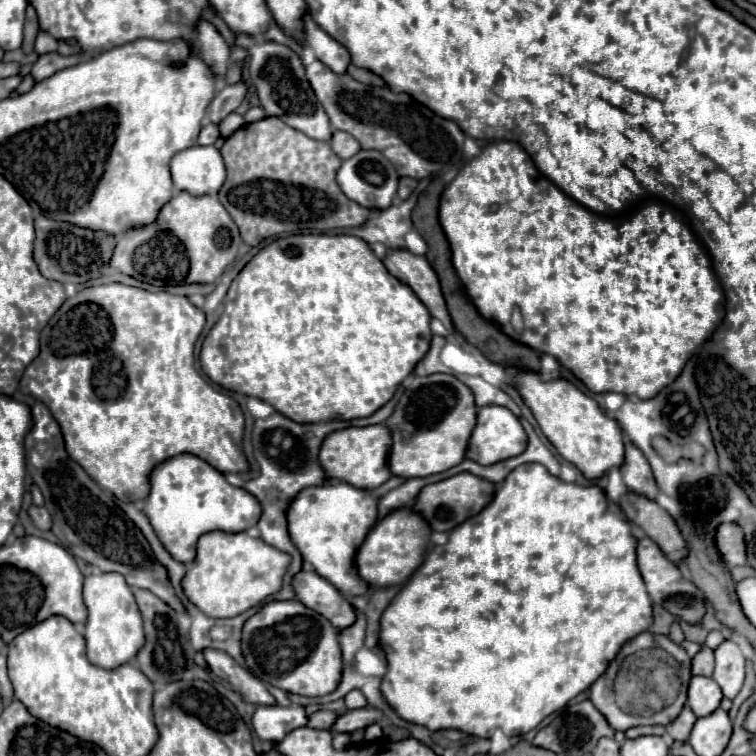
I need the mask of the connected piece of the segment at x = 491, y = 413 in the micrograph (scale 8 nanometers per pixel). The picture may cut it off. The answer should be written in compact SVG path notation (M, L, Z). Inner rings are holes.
M486 405L478 409L478 419L474 425L474 431L470 435L468 441L468 449L466 449L466 457L480 463L480 465L494 465L498 461L510 459L520 455L526 449L526 433L518 421L518 417L500 405Z

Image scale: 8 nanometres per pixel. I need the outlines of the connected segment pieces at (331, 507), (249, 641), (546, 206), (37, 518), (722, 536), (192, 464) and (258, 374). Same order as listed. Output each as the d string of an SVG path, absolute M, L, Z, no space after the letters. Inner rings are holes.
M334 481L326 485L302 489L286 509L288 533L302 559L314 567L318 575L328 579L344 597L362 595L368 585L356 573L354 557L366 533L376 523L378 501L350 483Z
M298 599L268 601L262 605L242 627L242 655L258 679L296 695L328 695L338 687L342 675L338 629Z
M498 141L498 143L486 145L478 157L474 157L470 163L466 163L460 169L456 179L442 193L440 225L442 225L444 235L452 249L452 265L454 265L460 281L464 283L466 293L474 301L476 309L482 313L482 317L496 323L510 339L516 339L540 353L548 353L548 355L556 357L560 361L560 365L570 369L594 393L616 391L616 393L624 393L624 395L636 395L638 399L652 399L662 387L666 387L680 375L690 353L724 319L724 291L710 267L710 259L708 259L706 251L702 249L702 245L694 237L690 225L684 223L684 219L678 211L674 211L664 201L650 201L650 203L644 203L634 213L616 217L616 223L610 217L604 219L602 215L588 211L586 207L576 203L572 197L564 195L552 181L548 181L536 169L530 155L526 155L526 151L518 143L512 143L512 141ZM514 307L520 307L522 317L524 317L526 329L522 335L516 335L510 327L510 315L512 315Z
M30 507L28 515L30 515L32 523L42 531L48 531L52 527L52 519L50 519L50 513L46 511L46 507Z
M722 523L714 535L722 563L728 567L746 565L746 545L742 539L742 529L734 523Z
M182 453L152 469L150 495L144 501L142 513L150 519L150 525L166 551L180 563L190 563L196 557L196 541L202 533L246 531L258 523L260 505L248 491L230 485L224 475L206 461Z
M294 234L290 237L282 237L260 249L248 265L238 273L234 279L228 299L224 303L224 313L220 321L212 327L208 337L202 343L202 351L199 354L202 371L220 387L236 393L244 393L250 397L258 397L266 403L270 403L278 413L286 415L288 419L294 419L296 423L318 423L328 419L356 419L356 417L368 417L374 411L378 411L384 403L388 403L398 389L398 385L412 373L416 363L426 355L432 339L430 331L430 315L428 309L422 305L422 301L414 295L414 291L394 279L394 275L388 273L384 263L372 253L372 249L354 235L329 235L318 234Z

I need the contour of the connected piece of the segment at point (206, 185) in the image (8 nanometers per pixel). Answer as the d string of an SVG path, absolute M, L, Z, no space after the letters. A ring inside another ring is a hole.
M194 145L176 153L170 171L174 187L190 195L216 195L226 179L222 155L214 145Z

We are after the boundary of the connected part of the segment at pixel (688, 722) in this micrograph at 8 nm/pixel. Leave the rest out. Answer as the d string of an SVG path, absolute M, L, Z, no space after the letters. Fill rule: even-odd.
M684 705L682 713L680 713L680 715L670 723L670 725L666 725L666 733L668 733L674 741L684 743L684 741L688 739L690 731L692 731L694 723L696 723L696 715L690 711L688 705Z

